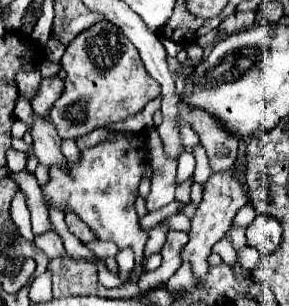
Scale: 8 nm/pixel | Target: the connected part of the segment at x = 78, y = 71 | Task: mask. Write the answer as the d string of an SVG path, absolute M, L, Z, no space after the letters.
M108 20L94 24L68 44L62 56L62 68L66 72L66 90L54 102L50 120L64 140L78 140L100 126L118 124L138 114L160 94L158 82L146 72L134 44Z

